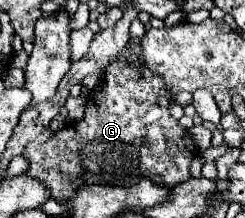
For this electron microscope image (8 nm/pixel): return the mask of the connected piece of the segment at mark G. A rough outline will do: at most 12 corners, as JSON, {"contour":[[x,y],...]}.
{"contour":[[130,48],[78,124],[28,144],[56,202],[86,184],[190,180],[190,132]]}

